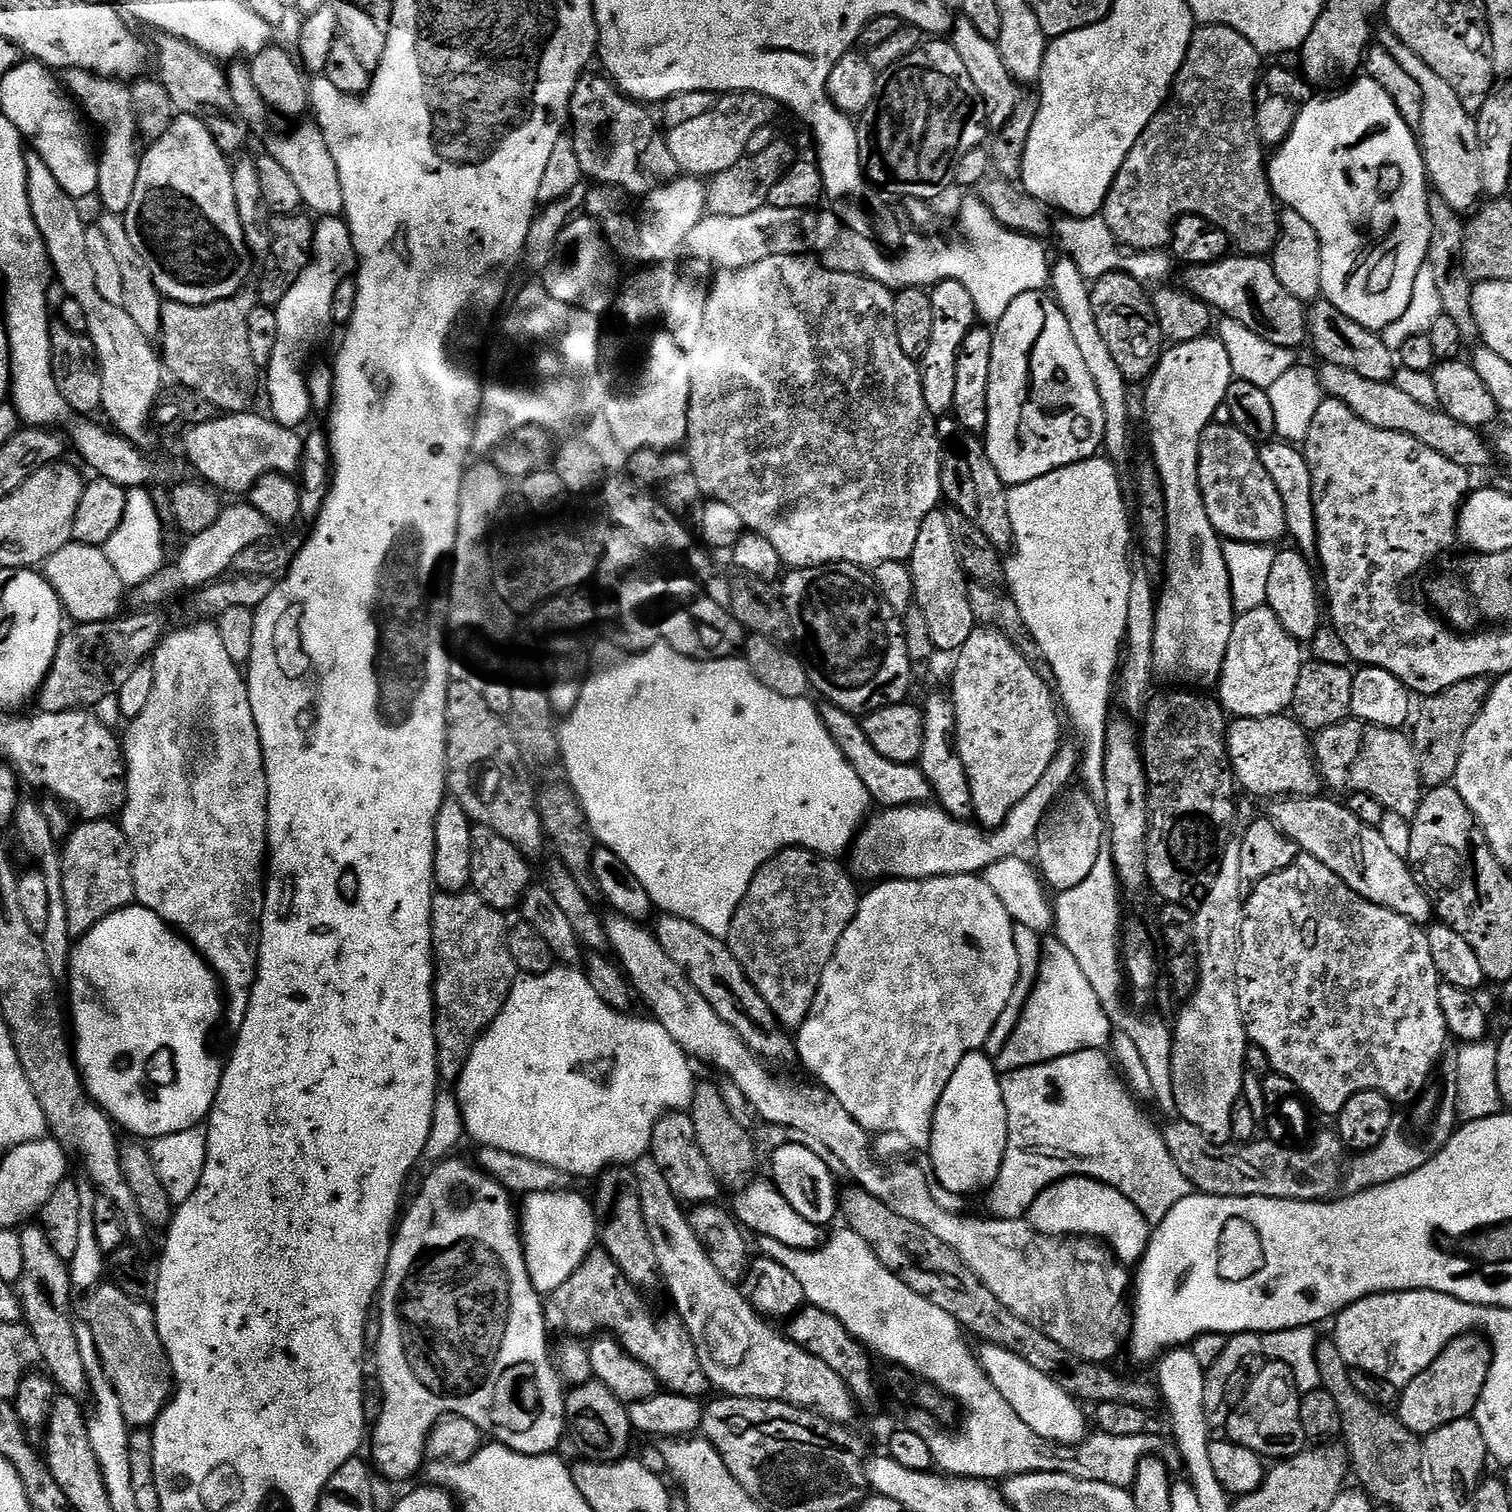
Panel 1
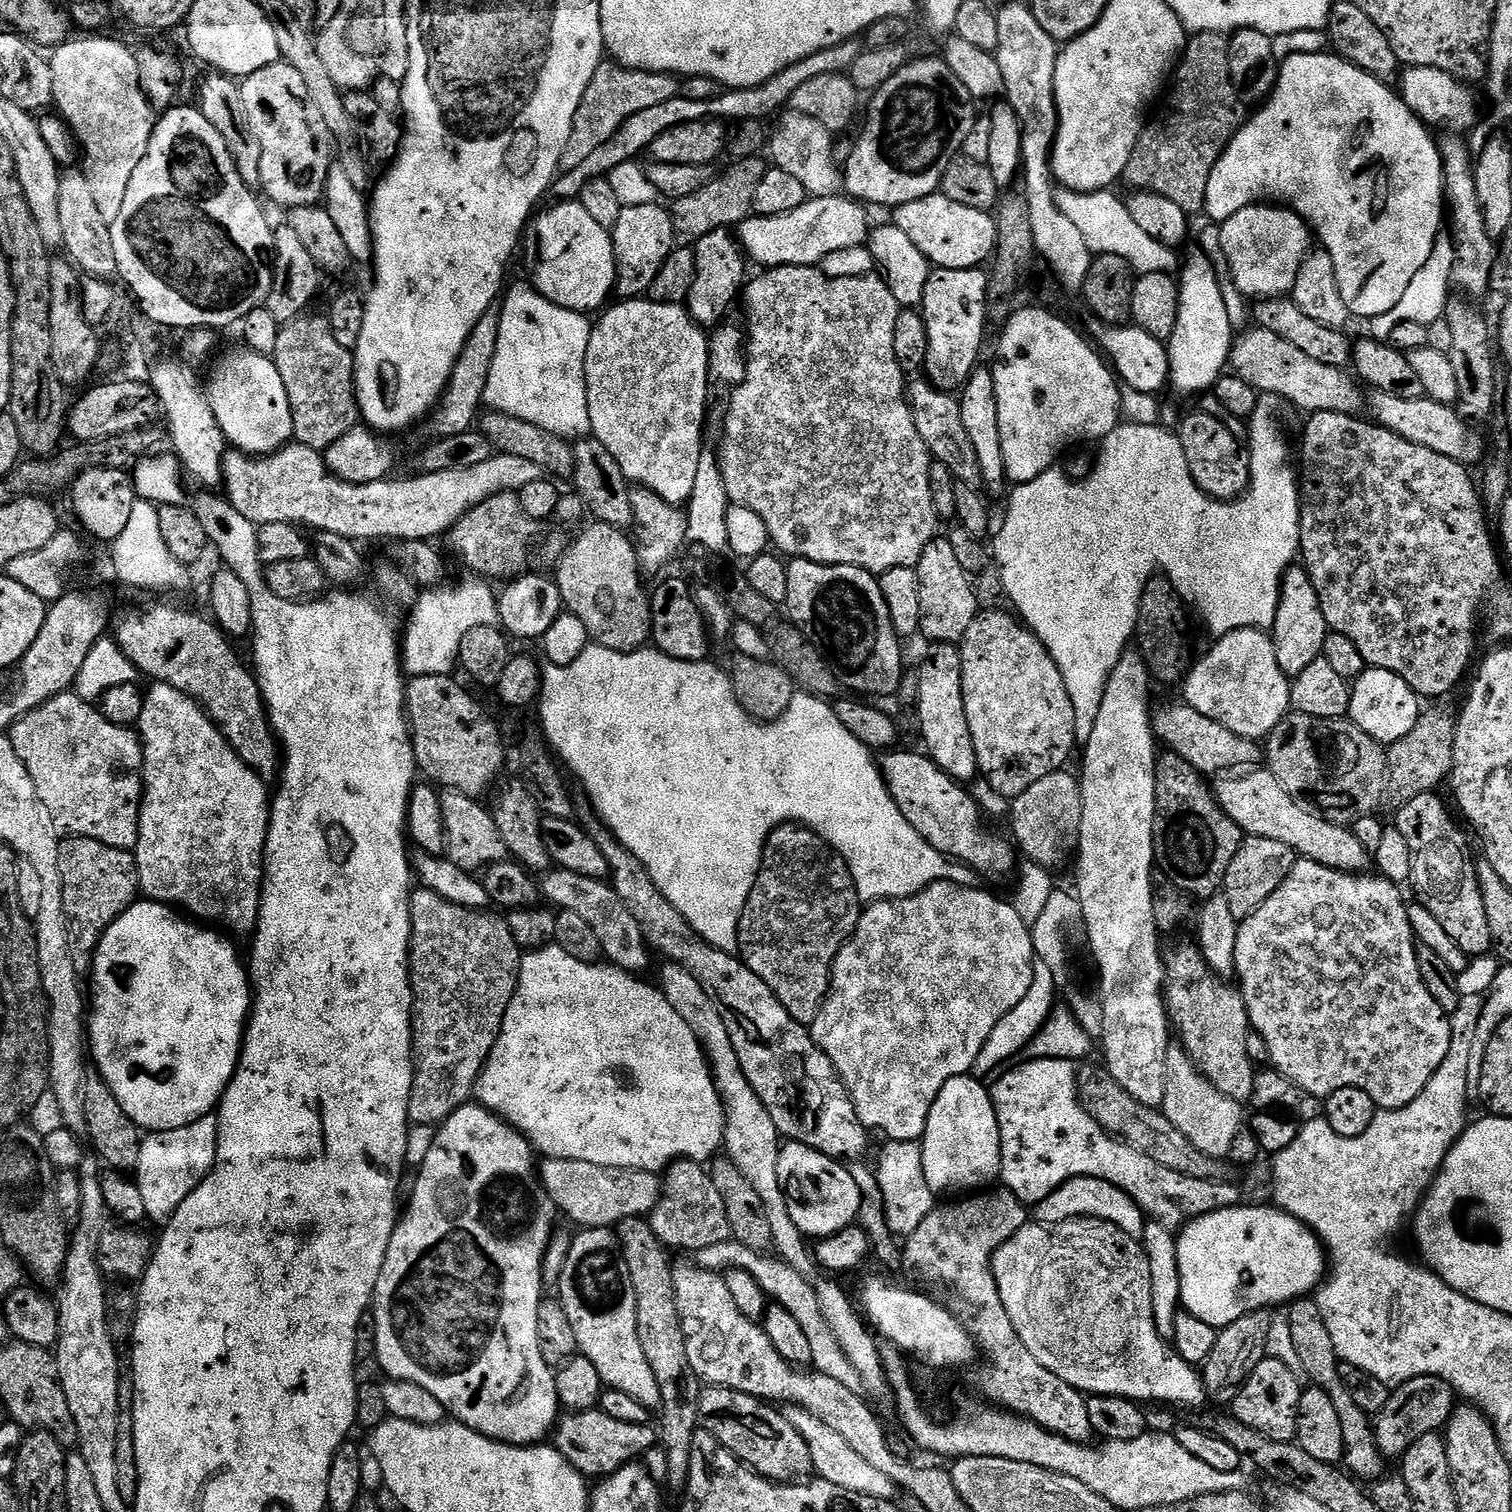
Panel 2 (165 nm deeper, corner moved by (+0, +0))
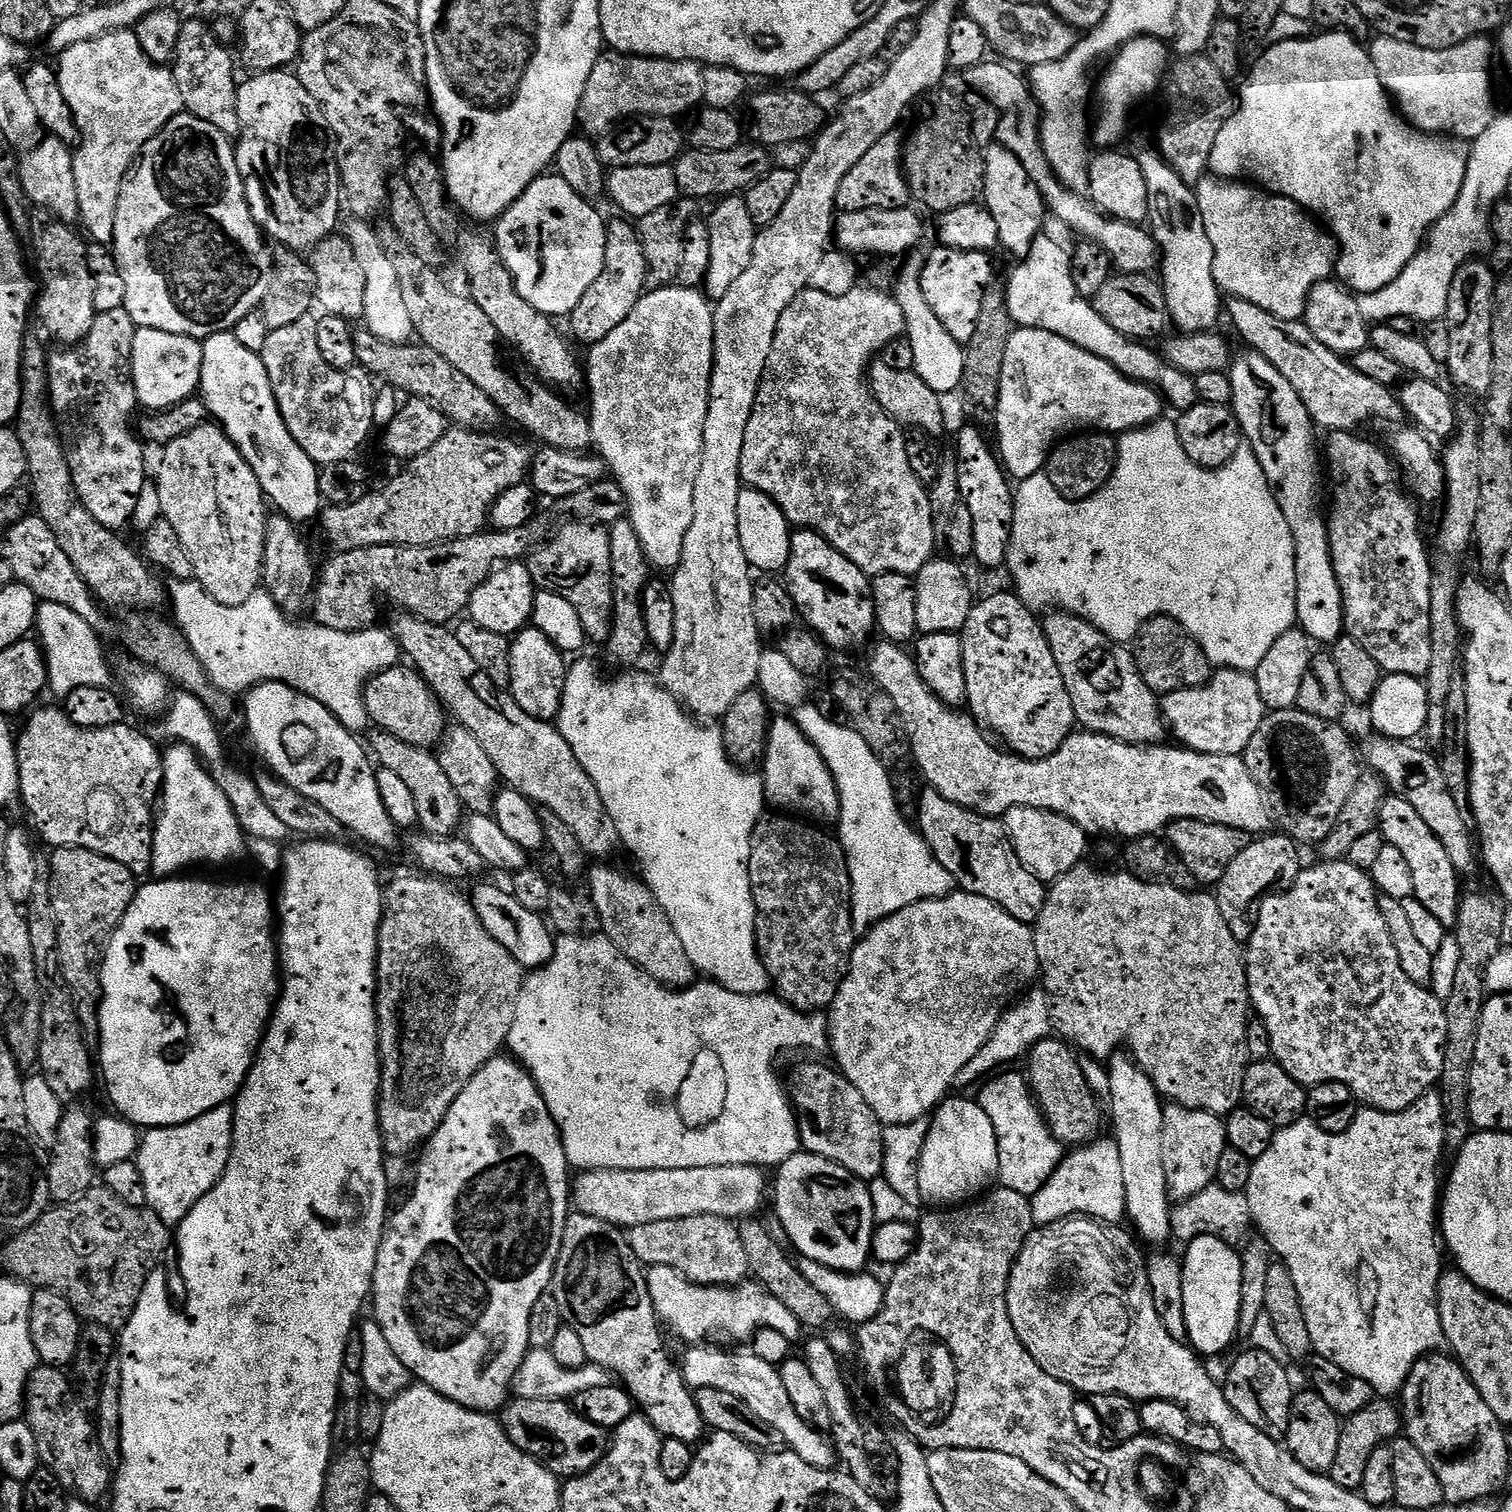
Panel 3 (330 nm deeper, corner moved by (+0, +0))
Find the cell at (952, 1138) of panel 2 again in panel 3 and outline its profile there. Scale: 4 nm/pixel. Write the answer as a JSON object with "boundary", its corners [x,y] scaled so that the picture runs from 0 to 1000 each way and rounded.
{"boundary":[[[625,727],[618,733],[615,741],[614,750],[612,751],[612,757],[610,758],[608,770],[606,771],[607,787],[609,788],[610,796],[614,798],[637,797],[646,790],[655,786],[661,778],[660,753],[658,751],[657,743],[655,742],[654,737],[645,727],[630,727]]]}

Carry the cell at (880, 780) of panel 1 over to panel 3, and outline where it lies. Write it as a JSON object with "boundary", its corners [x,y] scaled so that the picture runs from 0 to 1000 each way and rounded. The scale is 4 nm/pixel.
{"boundary":[[[612,521],[610,523],[608,532],[606,534],[605,544],[618,567],[620,567],[620,570],[628,575],[637,589],[655,594],[655,597],[663,599],[663,602],[673,607],[673,610],[685,612],[693,593],[692,585],[681,578],[676,570],[673,570],[673,565],[671,565],[671,560],[665,552],[663,542],[642,537],[641,534],[623,528],[623,525],[617,521]]]}

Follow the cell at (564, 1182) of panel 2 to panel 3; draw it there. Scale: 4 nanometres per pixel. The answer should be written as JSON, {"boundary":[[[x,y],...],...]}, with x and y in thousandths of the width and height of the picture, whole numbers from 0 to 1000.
{"boundary":[[[499,770],[491,771],[462,771],[454,774],[397,774],[386,775],[378,783],[378,795],[380,800],[390,805],[406,810],[411,813],[419,811],[435,810],[448,806],[474,804],[481,807],[490,808],[497,806],[505,796],[505,790],[509,790],[509,780],[505,778],[506,773]]]}

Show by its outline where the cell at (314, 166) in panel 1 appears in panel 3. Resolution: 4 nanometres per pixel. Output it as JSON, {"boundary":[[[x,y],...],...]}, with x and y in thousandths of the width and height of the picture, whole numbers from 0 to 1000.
{"boundary":[[[238,144],[231,145],[229,158],[236,169],[236,173],[241,181],[241,202],[240,203],[239,213],[246,222],[258,228],[269,228],[274,222],[272,212],[266,199],[266,191],[264,190],[263,183],[261,176],[256,171],[255,165],[253,164],[249,151],[245,147]]]}

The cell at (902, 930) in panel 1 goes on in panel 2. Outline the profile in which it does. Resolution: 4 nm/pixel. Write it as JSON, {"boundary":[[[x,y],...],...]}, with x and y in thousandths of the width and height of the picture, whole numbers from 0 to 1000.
{"boundary":[[[621,582],[620,585],[615,585],[612,589],[596,595],[580,595],[575,597],[569,603],[569,609],[565,618],[558,624],[557,628],[553,632],[548,660],[545,662],[541,673],[536,679],[538,689],[546,697],[546,700],[549,700],[554,710],[557,713],[569,741],[572,746],[577,749],[583,749],[588,755],[608,755],[610,752],[615,731],[618,731],[618,726],[620,726],[623,718],[626,718],[628,713],[640,712],[644,708],[645,700],[652,691],[657,679],[660,678],[660,676],[665,673],[671,665],[673,665],[681,655],[686,633],[683,627],[683,617],[681,612],[676,610],[673,602],[670,601],[666,595],[661,595],[653,590],[648,589],[647,587],[637,587],[631,583]]]}

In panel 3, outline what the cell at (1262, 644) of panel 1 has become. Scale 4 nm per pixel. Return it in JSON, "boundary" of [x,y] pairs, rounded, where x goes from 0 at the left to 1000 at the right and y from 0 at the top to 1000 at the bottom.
{"boundary":[[[808,442],[802,444],[801,450],[794,455],[782,455],[778,458],[769,458],[767,470],[770,472],[770,478],[778,487],[784,495],[795,499],[804,500],[819,500],[827,493],[827,488],[832,485],[837,473],[837,468],[832,456],[832,451],[827,444],[819,444],[815,442]]]}

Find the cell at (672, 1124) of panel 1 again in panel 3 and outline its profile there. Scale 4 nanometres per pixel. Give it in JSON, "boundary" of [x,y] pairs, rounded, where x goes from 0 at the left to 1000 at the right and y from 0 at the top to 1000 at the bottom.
{"boundary":[[[474,804],[448,806],[415,813],[417,827],[427,837],[446,837],[454,847],[468,849],[469,852],[480,852],[493,849],[496,842],[491,816],[487,808]]]}

